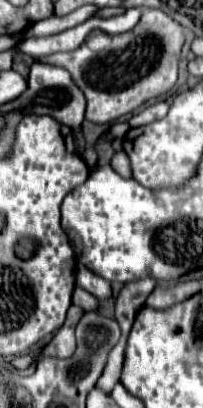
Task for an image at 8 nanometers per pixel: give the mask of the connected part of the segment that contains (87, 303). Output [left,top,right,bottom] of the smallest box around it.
[72,288,98,312]

